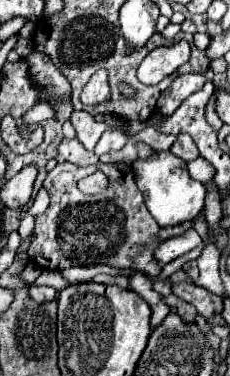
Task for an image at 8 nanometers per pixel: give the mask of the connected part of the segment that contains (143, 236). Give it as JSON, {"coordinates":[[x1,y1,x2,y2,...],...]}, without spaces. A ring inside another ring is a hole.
{"coordinates":[[63,162,57,164,45,178,43,188,49,192,51,196,51,204,45,210,45,214,37,216,37,224,35,224,35,242,29,246,29,258,43,270,65,270,71,266,93,266,93,264,109,264,109,266,117,266,117,268,131,268,131,266,139,266,143,272,157,276,161,270,157,266,157,262,153,260,153,248,159,244,157,242,157,232,159,232,159,224,155,222,155,218,151,218,143,194,139,192,139,188,135,186,135,178,133,178,133,170,129,164,97,164,97,166,89,166,89,168,79,168,71,162],[97,170,101,170,107,178,109,178,109,186,95,194,95,196,87,196,77,188,77,180,83,174,93,174]]}

